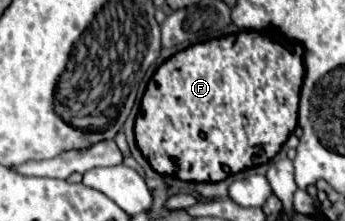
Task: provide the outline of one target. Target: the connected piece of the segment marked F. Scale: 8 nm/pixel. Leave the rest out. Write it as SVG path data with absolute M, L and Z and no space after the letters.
M239 32L189 46L165 60L141 100L141 112L135 120L135 140L155 172L185 182L219 182L223 166L241 172L269 162L297 126L299 90L303 84L301 46L283 46L265 34Z

